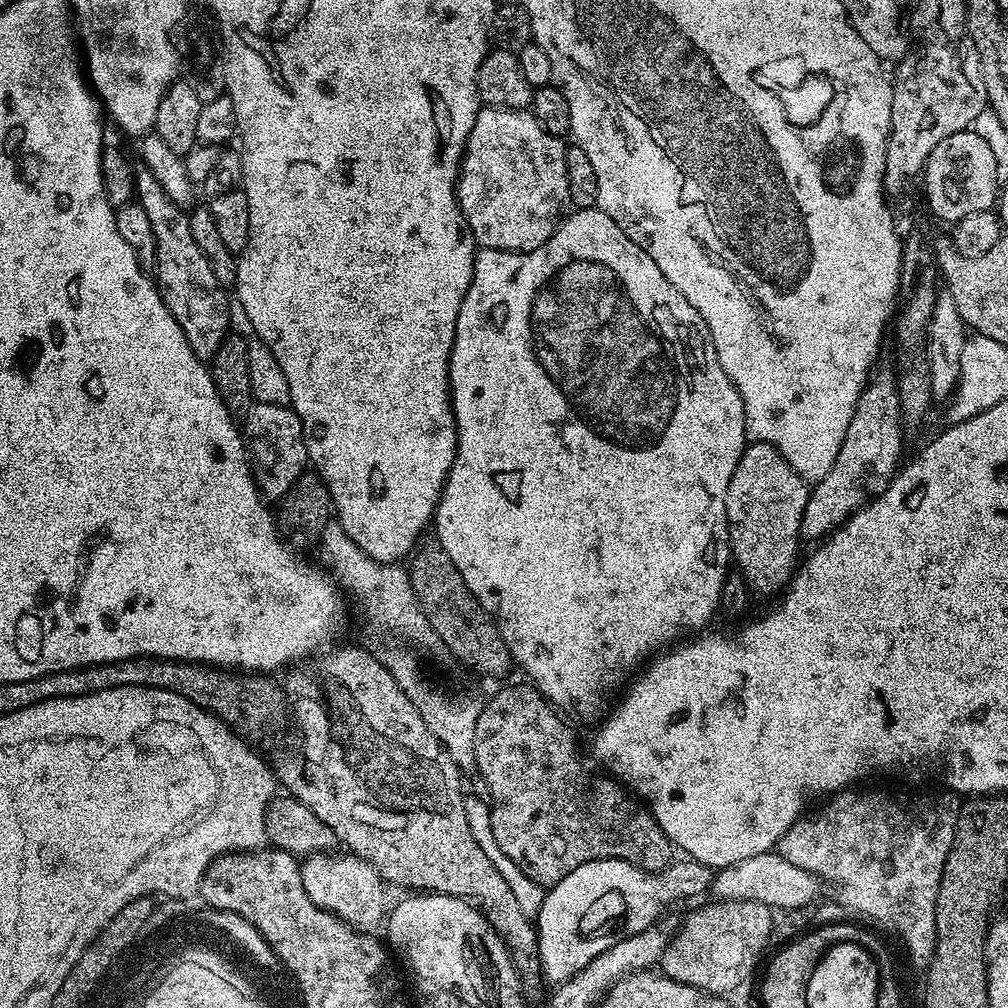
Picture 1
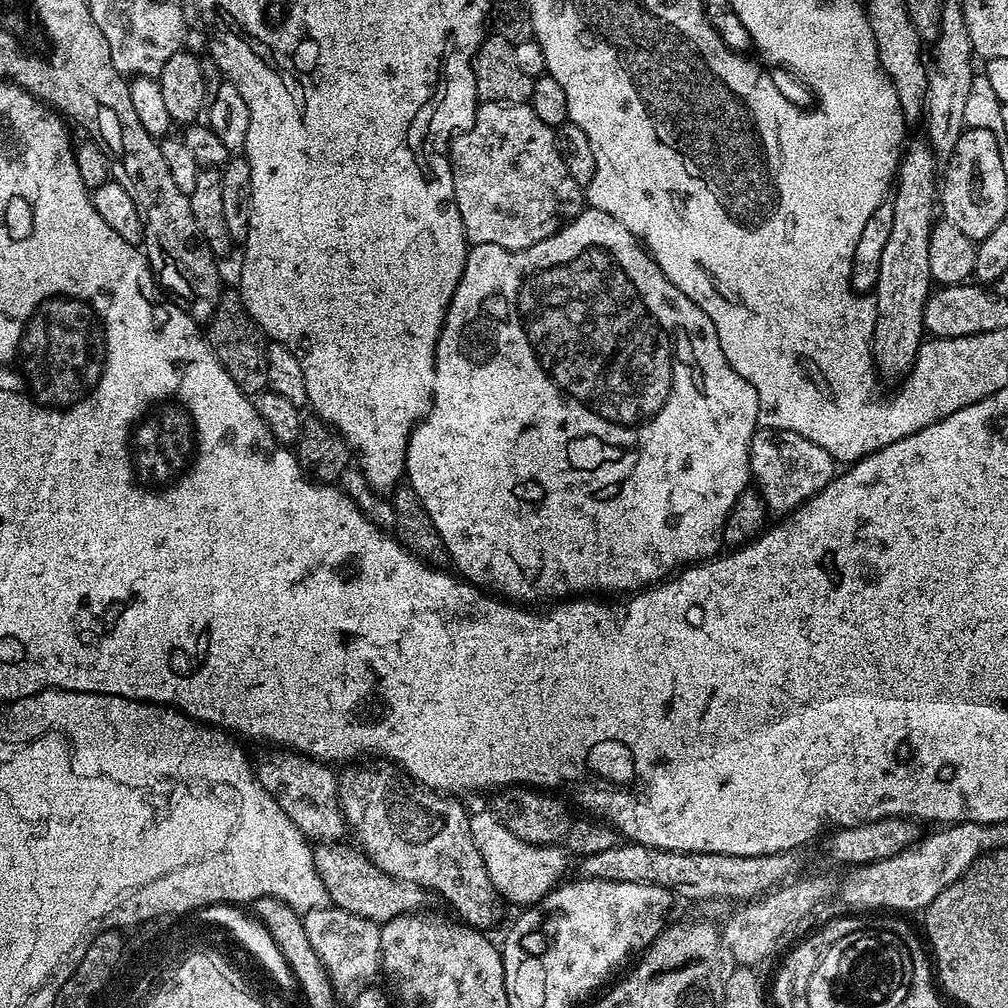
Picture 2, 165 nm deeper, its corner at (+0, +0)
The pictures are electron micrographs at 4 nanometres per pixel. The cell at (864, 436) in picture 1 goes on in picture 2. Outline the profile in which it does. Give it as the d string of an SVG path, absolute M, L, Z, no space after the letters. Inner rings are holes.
M927 139L911 140L907 141L906 147L901 151L896 165L894 195L890 200L894 206L894 223L890 229L890 238L886 242L885 248L882 249L882 266L874 289L876 311L870 325L870 339L876 370L884 378L886 376L904 378L910 372L912 364L919 353L920 346L926 340L923 312L930 295L930 289L934 284L932 271L930 270L930 238L934 227L932 206L933 208L935 207L938 196L938 169L935 154L932 153Z

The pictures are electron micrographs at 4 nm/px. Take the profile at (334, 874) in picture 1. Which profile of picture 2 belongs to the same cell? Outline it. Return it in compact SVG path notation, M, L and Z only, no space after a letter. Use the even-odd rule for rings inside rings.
M335 906L315 908L303 913L302 919L306 938L310 938L310 944L324 963L324 968L335 976L341 990L355 989L368 982L363 980L381 971L380 925L376 921Z

